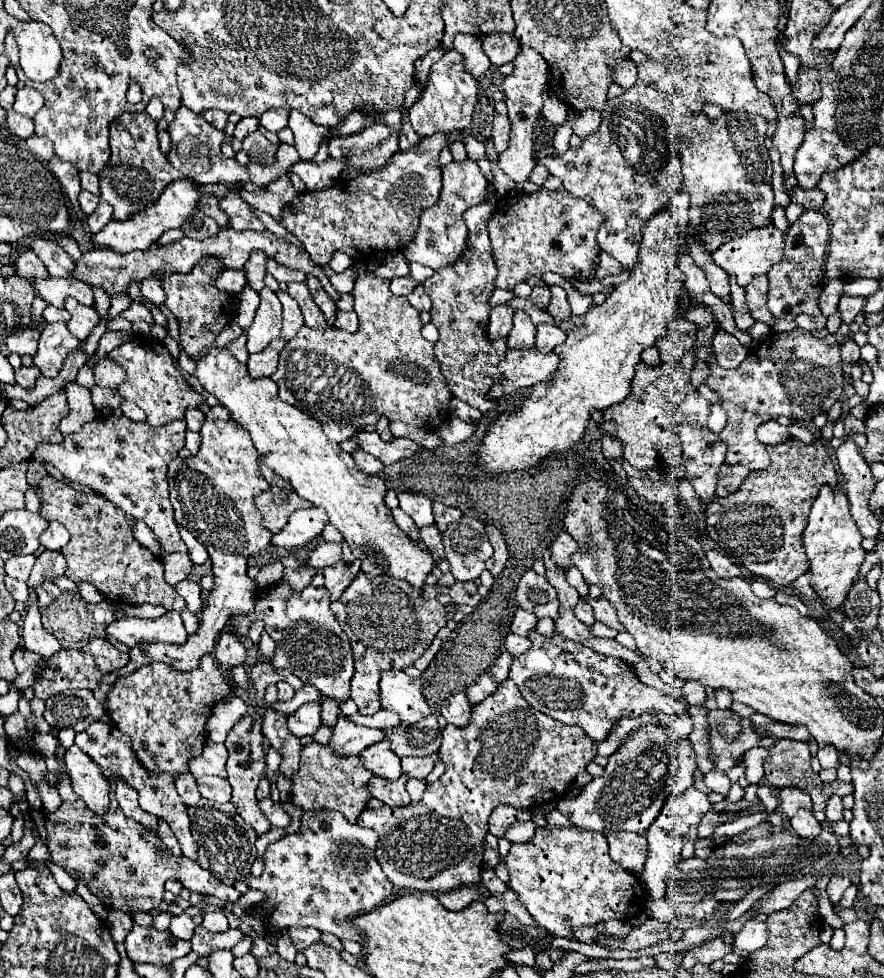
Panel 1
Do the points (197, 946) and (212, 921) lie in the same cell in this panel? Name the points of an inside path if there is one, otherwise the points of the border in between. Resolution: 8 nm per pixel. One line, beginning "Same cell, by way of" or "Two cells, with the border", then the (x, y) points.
Two cells, with the border (202, 925), (202, 927), (204, 927), (206, 931), (211, 932), (224, 932), (227, 931), (229, 928)

